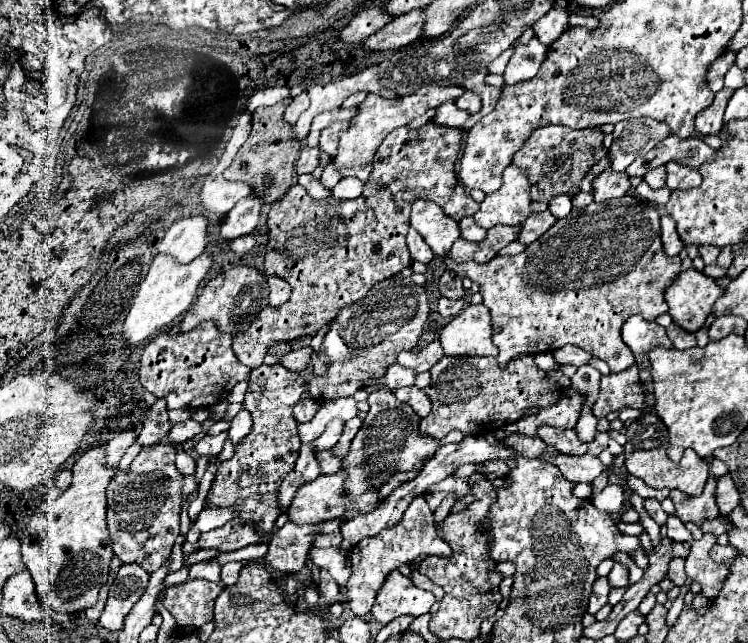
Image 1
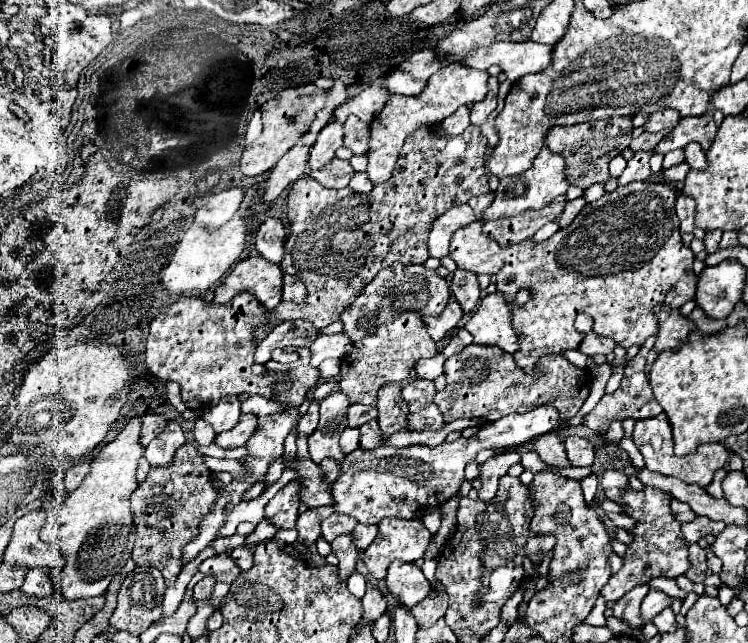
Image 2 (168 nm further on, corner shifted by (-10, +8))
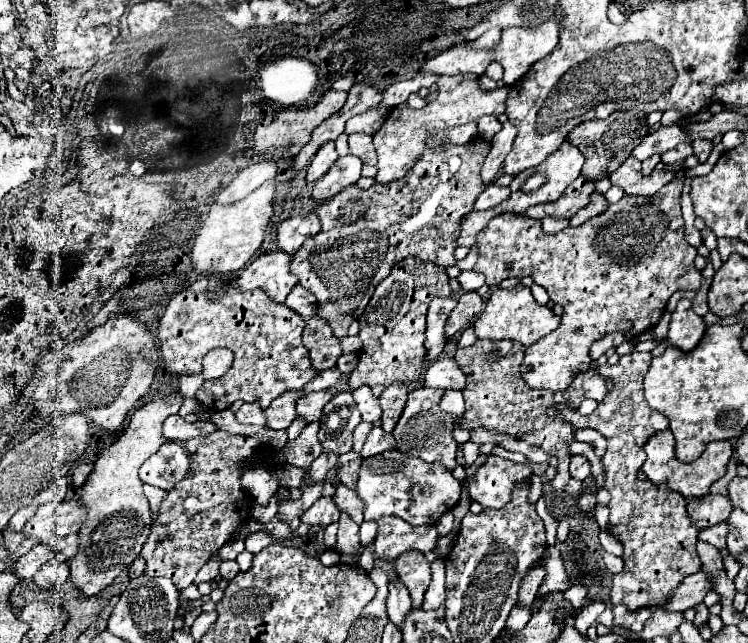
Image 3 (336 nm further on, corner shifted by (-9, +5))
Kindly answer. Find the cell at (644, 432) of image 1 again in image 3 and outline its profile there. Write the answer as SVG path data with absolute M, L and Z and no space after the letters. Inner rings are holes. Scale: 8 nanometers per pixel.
M666 429L662 433L656 433L648 443L646 443L646 463L642 467L642 471L646 473L646 477L652 483L666 483L670 491L678 491L684 497L704 497L710 489L710 485L718 479L724 477L726 473L726 465L728 459L732 457L732 443L730 441L714 441L706 447L706 451L700 455L700 459L696 459L694 463L682 463L674 457L674 437L672 433Z

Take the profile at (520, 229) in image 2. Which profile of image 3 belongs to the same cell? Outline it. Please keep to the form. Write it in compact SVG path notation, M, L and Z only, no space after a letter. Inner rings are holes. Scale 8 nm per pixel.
M578 177L574 183L570 183L570 187L560 195L558 201L534 205L524 215L532 217L532 219L572 217L576 211L586 207L586 203L590 203L590 195L594 193L594 187L596 187L596 181L586 179L586 177Z

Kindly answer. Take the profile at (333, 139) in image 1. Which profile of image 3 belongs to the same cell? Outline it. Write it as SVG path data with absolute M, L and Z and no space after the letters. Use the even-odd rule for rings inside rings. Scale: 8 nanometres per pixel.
M352 133L348 135L348 145L350 145L350 155L360 157L364 165L376 165L376 151L374 151L370 135Z

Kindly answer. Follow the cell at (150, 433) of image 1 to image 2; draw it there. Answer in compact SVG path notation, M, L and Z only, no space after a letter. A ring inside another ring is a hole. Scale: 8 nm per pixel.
M169 420L165 430L161 434L157 434L149 446L145 448L145 458L149 460L151 466L157 466L157 464L163 464L167 466L175 454L175 450L185 442L185 436L183 436L183 430L181 430L181 424L177 420Z

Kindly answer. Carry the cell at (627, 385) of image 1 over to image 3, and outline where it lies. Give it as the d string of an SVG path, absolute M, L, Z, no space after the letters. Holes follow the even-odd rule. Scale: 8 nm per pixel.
M630 353L620 357L616 365L598 366L596 372L610 379L614 387L604 397L604 401L598 403L592 415L584 417L576 409L570 409L566 405L558 407L560 415L566 417L566 423L570 423L572 427L590 427L600 431L608 439L608 451L602 457L602 463L606 467L604 487L612 495L608 503L608 531L624 547L624 571L614 577L610 599L612 605L624 603L630 611L642 607L662 607L662 603L666 603L666 597L670 597L670 591L674 591L674 587L678 587L678 583L682 583L686 575L692 575L702 567L696 553L700 529L692 525L692 519L686 511L686 497L668 489L658 489L654 483L636 477L646 461L646 439L650 439L650 435L656 435L658 431L668 429L668 419L662 413L654 411L646 403L642 393L642 379L648 371L650 359L650 353Z

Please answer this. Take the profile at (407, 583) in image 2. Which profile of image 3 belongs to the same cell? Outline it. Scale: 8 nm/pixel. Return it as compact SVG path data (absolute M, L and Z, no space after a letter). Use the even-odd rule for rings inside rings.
M404 551L396 559L396 573L402 579L402 583L408 587L414 609L418 609L424 601L424 593L430 583L430 575L432 575L430 563L420 551Z

